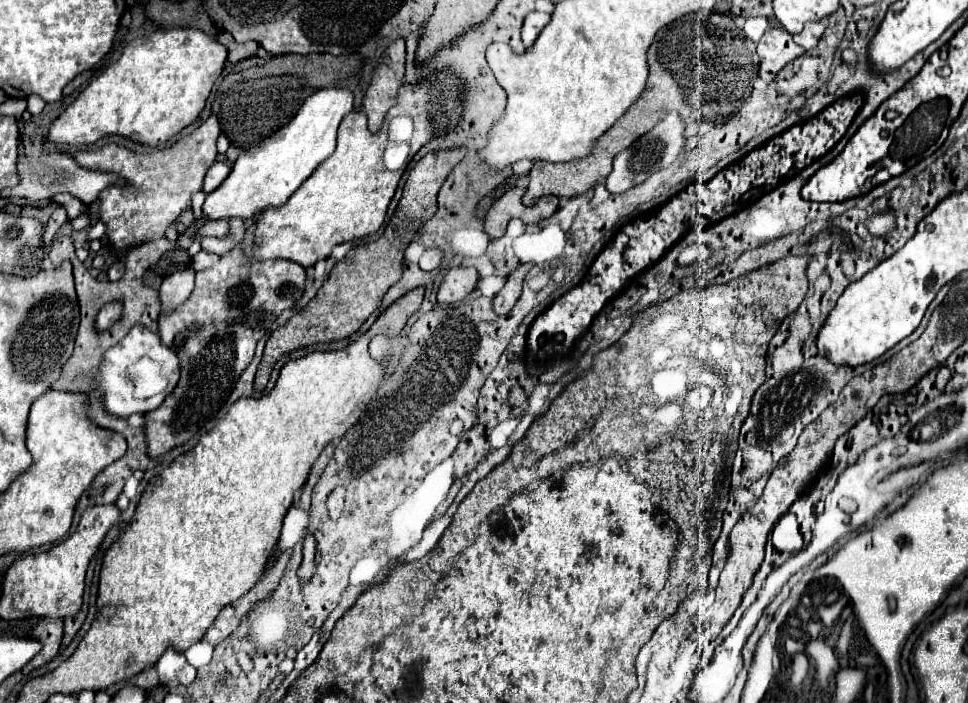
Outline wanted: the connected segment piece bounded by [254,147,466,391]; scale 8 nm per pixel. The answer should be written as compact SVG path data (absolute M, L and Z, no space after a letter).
M464 147L442 149L442 151L424 155L416 163L416 167L408 175L396 213L392 215L390 225L384 229L382 237L376 239L374 245L352 247L346 253L346 257L334 265L328 279L318 289L316 297L302 311L294 313L286 325L272 331L264 347L264 357L258 365L258 373L254 381L256 391L262 391L266 387L272 367L282 355L294 349L308 347L308 345L338 341L338 339L350 337L352 333L360 329L360 325L368 319L368 315L378 307L382 295L402 277L402 261L404 261L404 251L408 243L412 241L414 233L436 213L436 195L444 179L448 177L448 173L452 171L452 167L458 165L464 159L464 155L466 155Z

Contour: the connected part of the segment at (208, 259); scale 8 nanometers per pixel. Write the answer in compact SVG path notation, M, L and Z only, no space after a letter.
M200 251L198 255L192 257L192 269L194 271L204 271L210 265L214 265L214 261L218 261L220 257L216 253L208 253L208 251Z

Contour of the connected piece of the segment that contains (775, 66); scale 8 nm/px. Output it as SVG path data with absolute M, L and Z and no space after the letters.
M768 29L758 41L760 57L760 79L770 83L776 73L786 67L792 59L800 57L804 49L792 41L792 35L784 29Z

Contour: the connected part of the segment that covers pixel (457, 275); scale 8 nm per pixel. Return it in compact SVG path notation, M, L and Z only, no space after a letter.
M452 267L448 269L440 289L438 303L456 303L468 297L478 283L478 271L474 267Z

